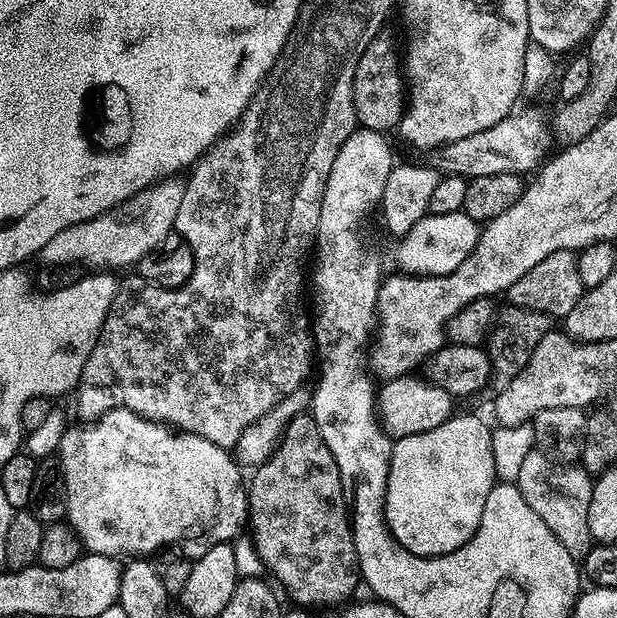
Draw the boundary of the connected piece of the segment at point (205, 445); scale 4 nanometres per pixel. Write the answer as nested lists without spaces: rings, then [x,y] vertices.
[[[113,408],[111,412],[106,412],[99,420],[87,423],[85,426],[78,426],[82,428],[74,428],[74,426],[67,427],[66,432],[62,435],[62,441],[60,442],[60,446],[58,447],[56,456],[60,461],[60,467],[62,469],[64,486],[67,490],[67,510],[65,519],[68,521],[71,528],[73,528],[74,533],[78,535],[78,540],[81,542],[83,549],[87,553],[96,555],[96,556],[112,556],[115,558],[126,556],[125,558],[142,558],[147,554],[154,554],[159,551],[163,546],[173,546],[177,551],[180,551],[185,554],[185,556],[191,558],[197,558],[199,556],[204,555],[208,550],[212,550],[212,546],[216,546],[217,544],[229,544],[231,542],[237,541],[238,531],[245,529],[248,524],[248,488],[244,483],[244,476],[242,480],[242,472],[243,469],[240,467],[237,459],[227,449],[221,448],[220,446],[216,446],[212,442],[208,442],[204,438],[200,438],[196,434],[192,434],[191,432],[179,432],[165,424],[158,424],[155,420],[145,420],[143,416],[140,414],[136,414],[132,410],[128,410],[127,408]]]

